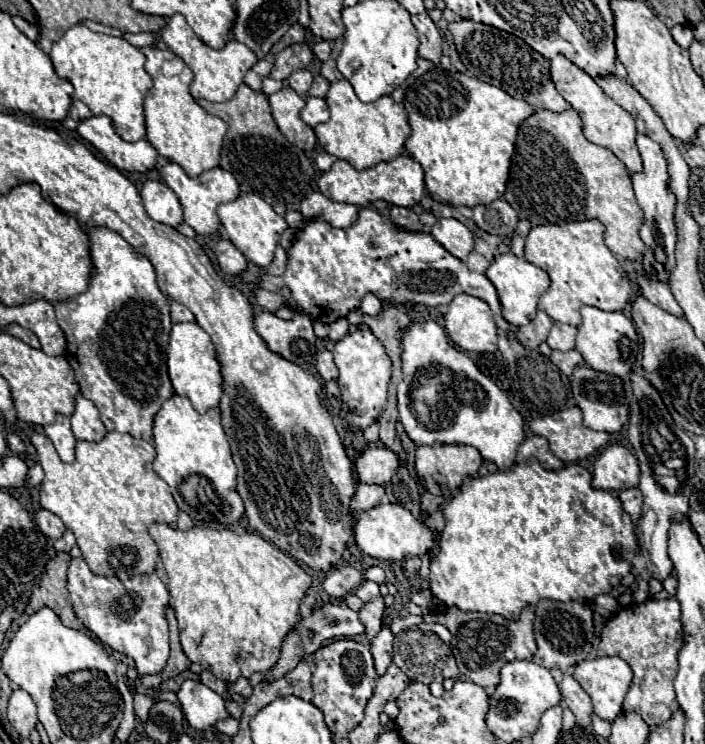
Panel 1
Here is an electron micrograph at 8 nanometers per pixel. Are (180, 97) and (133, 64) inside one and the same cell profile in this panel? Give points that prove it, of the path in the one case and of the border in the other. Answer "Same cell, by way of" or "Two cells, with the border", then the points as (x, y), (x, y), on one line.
Two cells, with the border (141, 49), (146, 56), (145, 70), (152, 77), (153, 81), (153, 87), (146, 93), (143, 104), (147, 129), (146, 138)

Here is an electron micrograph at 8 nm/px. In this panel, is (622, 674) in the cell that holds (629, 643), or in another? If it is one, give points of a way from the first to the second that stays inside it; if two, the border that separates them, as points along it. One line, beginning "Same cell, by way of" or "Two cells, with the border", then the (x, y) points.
Two cells, with the border (596, 656), (620, 657), (632, 668), (632, 684), (623, 702), (623, 712)

